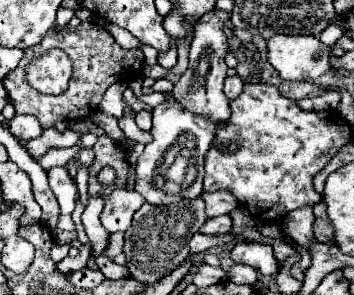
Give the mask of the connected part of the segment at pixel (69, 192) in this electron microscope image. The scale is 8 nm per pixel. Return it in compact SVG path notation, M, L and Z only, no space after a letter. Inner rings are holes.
M64 167L50 169L48 179L50 179L50 187L60 203L60 215L70 215L74 211L74 197L76 197L78 189L72 183L68 171Z

